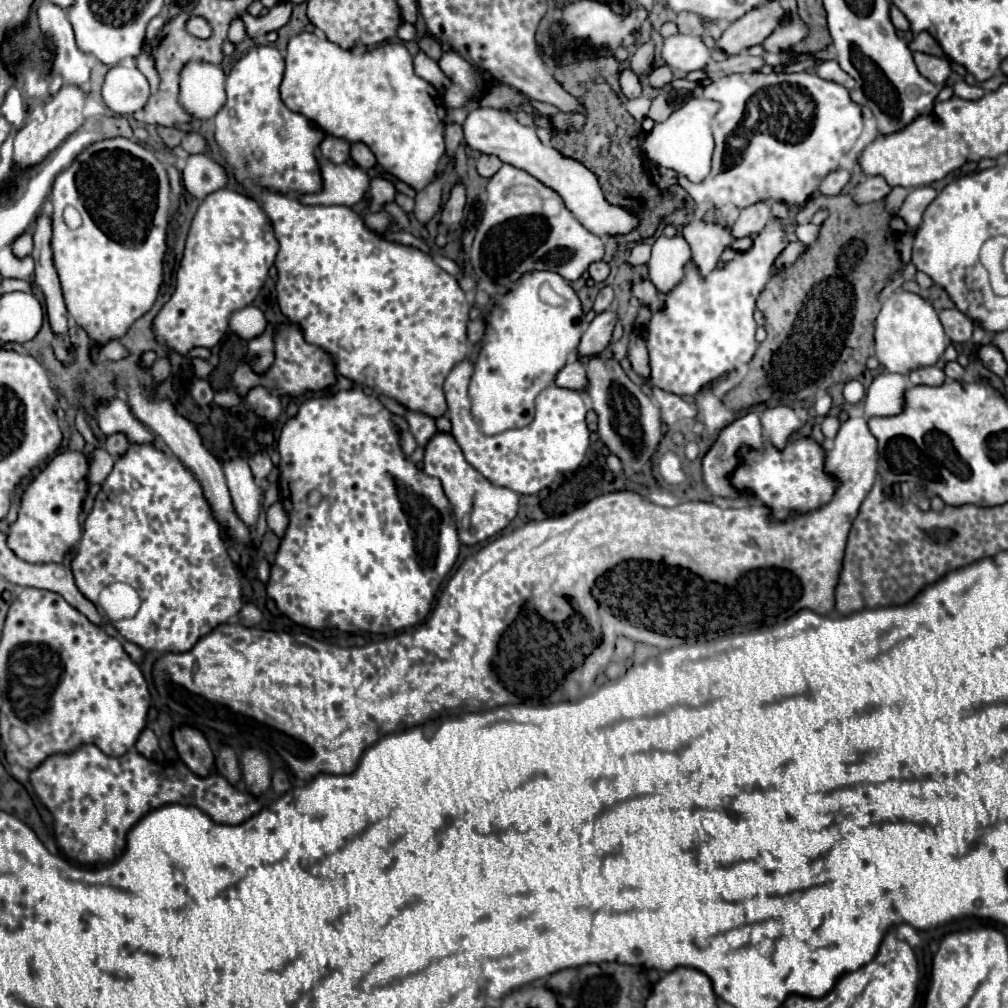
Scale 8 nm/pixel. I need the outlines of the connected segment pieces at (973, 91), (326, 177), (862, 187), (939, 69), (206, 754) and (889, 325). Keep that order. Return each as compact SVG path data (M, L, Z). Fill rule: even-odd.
M957 80L953 86L953 92L963 98L963 100L979 100L981 96L985 96L985 90L981 90L979 86L969 86L963 80Z
M321 162L321 174L323 174L323 190L317 194L299 196L303 204L353 206L369 190L369 176L357 166Z
M871 176L867 178L863 184L859 184L851 196L855 204L867 204L867 202L875 202L885 198L891 192L891 186L881 178L881 176Z
M913 52L913 58L915 58L919 74L925 76L933 84L943 84L951 76L951 68L949 68L947 58L929 56L923 52Z
M181 726L173 732L173 742L179 752L179 758L195 776L209 776L215 770L215 756L209 748L209 742L199 730Z
M897 290L883 304L875 322L875 356L887 372L907 376L913 368L933 366L947 348L943 326L935 308L919 294Z

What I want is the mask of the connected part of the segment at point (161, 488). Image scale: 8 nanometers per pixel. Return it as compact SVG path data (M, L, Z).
M151 444L129 446L127 454L115 460L115 468L103 482L95 506L85 520L83 538L71 568L79 590L93 604L97 604L103 586L111 582L125 582L137 590L141 596L139 612L131 620L113 622L113 626L143 650L187 652L201 636L227 622L243 606L239 574L227 554L219 522L211 516L199 482L177 456Z

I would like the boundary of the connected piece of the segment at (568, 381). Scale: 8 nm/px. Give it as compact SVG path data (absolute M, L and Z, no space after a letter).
M577 360L573 364L567 364L555 378L555 384L559 388L573 388L573 390L579 390L579 392L585 392L587 390L587 376L585 376L585 366Z

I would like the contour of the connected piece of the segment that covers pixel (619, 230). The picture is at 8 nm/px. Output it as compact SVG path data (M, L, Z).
M475 108L469 112L463 130L465 130L465 142L473 150L493 154L501 162L507 162L515 168L521 168L541 180L545 186L555 190L565 206L573 212L573 216L595 236L609 238L609 236L625 236L633 232L639 226L639 218L631 212L625 212L623 208L617 208L609 204L601 192L601 186L597 182L597 176L589 172L579 160L569 160L567 156L561 156L551 146L545 146L537 138L537 130L541 127L550 127L549 116L540 115L533 126L523 126L517 122L517 118L507 110L495 110L495 108Z

